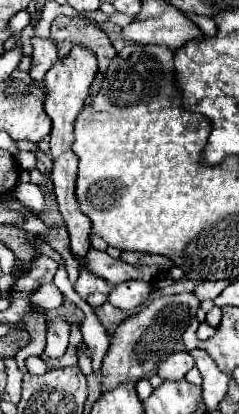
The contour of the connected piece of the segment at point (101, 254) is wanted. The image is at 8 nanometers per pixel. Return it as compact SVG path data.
M92 247L88 249L86 257L82 257L80 261L88 271L92 271L98 277L104 277L112 285L124 283L128 279L152 281L154 277L160 275L160 271L154 271L154 267L130 267L122 259L112 259L106 251L96 251Z

